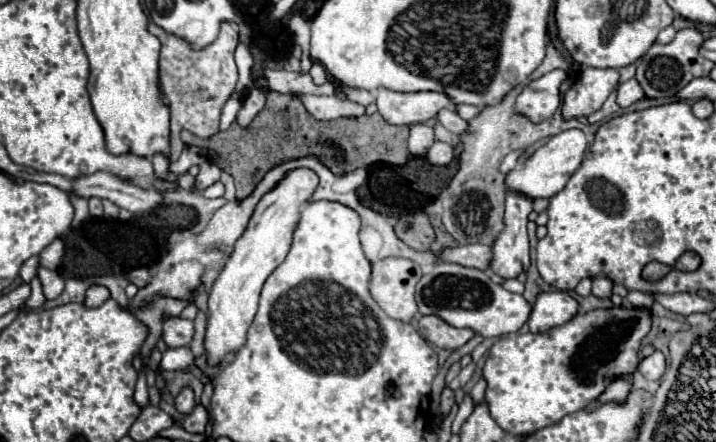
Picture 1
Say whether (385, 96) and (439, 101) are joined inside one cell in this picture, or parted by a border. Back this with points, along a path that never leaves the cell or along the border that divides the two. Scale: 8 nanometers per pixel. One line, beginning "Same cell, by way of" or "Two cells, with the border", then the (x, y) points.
Same cell, by way of (412, 100)

